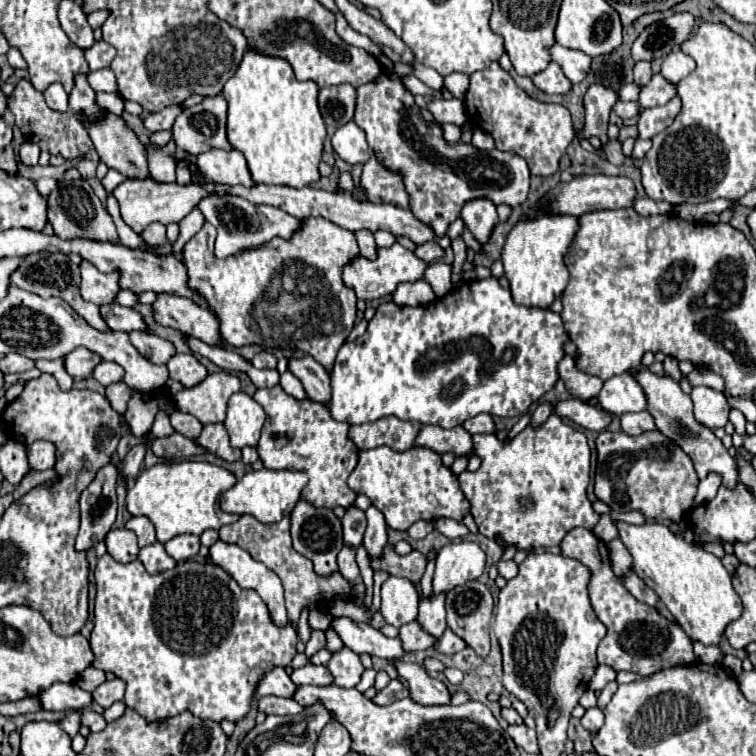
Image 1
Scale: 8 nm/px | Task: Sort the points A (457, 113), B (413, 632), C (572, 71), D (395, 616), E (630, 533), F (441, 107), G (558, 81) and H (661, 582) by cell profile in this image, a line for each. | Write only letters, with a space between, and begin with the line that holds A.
A F
B
C
D
E H
G

